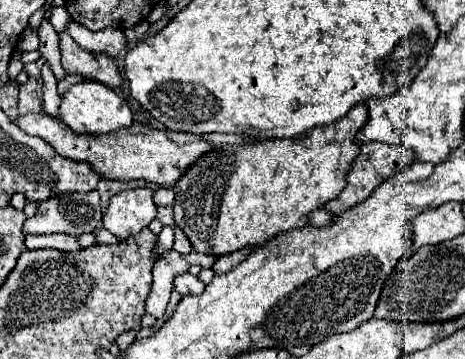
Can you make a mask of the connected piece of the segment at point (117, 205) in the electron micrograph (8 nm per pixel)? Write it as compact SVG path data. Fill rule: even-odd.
M150 187L126 189L110 199L108 211L102 217L104 229L120 239L134 237L156 217L156 205L152 201L154 191Z

